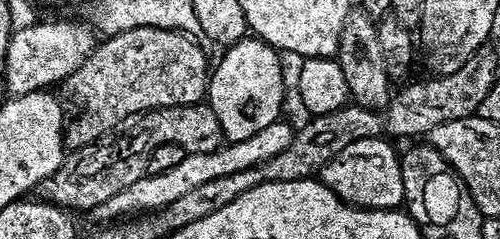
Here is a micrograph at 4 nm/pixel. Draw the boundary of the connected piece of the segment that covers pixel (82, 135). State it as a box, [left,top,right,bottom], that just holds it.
[66,28,210,148]

